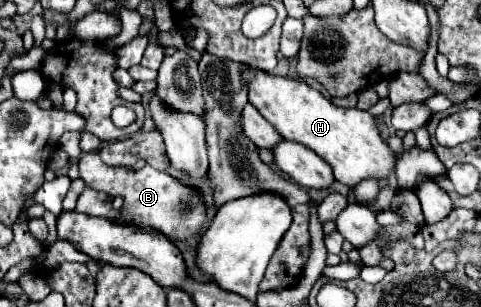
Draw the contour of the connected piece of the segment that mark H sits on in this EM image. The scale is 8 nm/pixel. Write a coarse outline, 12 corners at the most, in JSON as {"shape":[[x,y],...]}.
{"shape":[[245,68],[249,102],[345,186],[385,178],[375,118],[303,80]]}

